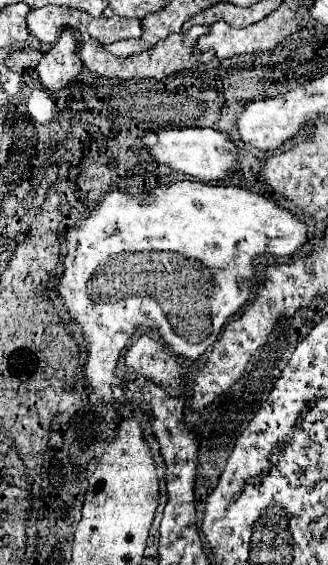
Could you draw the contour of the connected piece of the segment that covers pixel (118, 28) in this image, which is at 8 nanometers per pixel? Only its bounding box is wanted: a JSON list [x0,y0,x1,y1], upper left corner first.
[87,16,141,44]

